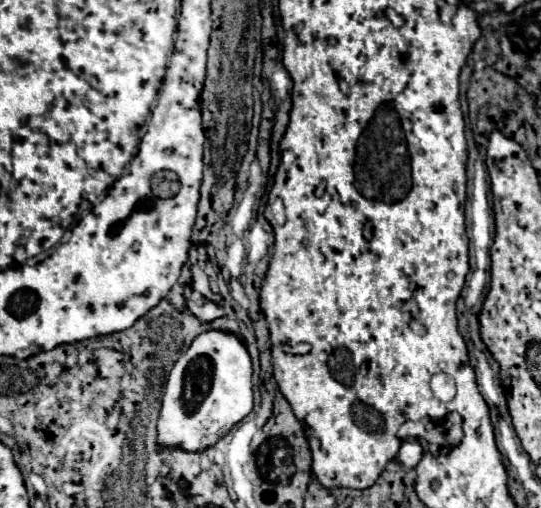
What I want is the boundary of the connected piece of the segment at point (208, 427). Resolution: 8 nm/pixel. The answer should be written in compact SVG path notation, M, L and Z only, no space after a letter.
M205 331L193 339L189 349L177 359L173 365L167 385L165 385L165 395L163 395L163 409L159 415L157 431L159 431L159 443L173 447L179 445L185 451L203 451L211 445L215 445L223 435L229 433L229 429L239 423L243 417L247 417L253 409L253 367L251 367L251 357L243 341L227 331Z

